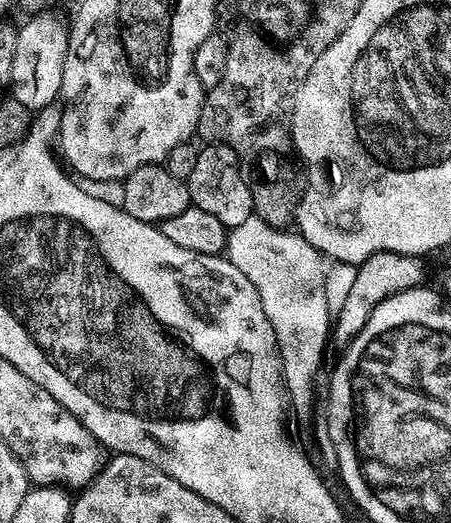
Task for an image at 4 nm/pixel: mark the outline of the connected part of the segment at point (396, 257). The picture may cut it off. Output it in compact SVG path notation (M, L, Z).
M375 252L366 257L357 267L357 278L351 287L346 303L339 315L334 318L335 339L337 336L341 342L347 342L353 336L357 336L362 326L366 326L370 314L374 314L377 304L381 304L388 296L421 287L425 283L424 263L421 257L408 256L402 252Z

